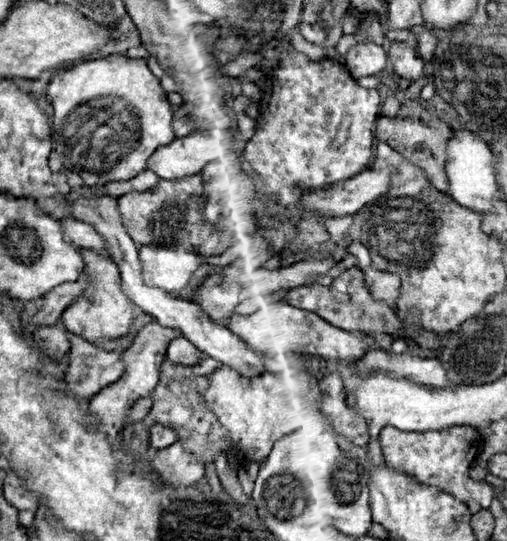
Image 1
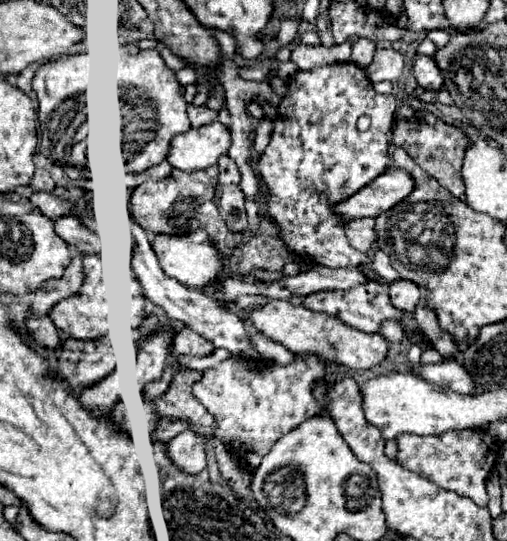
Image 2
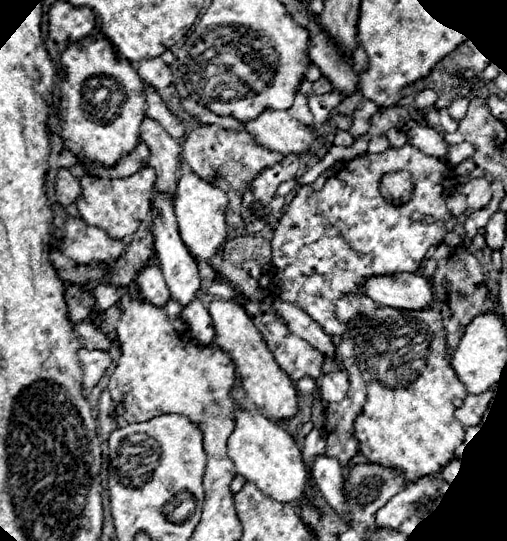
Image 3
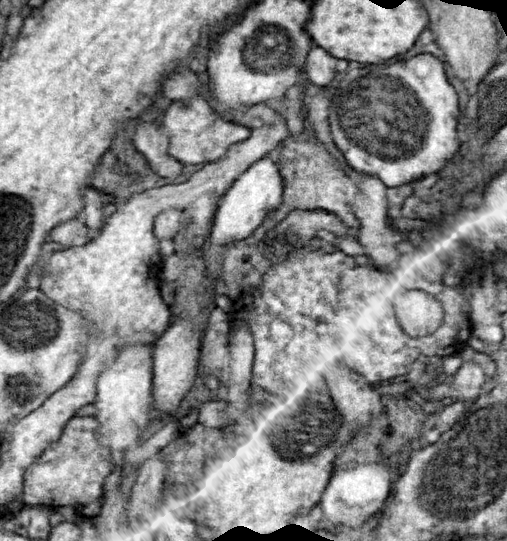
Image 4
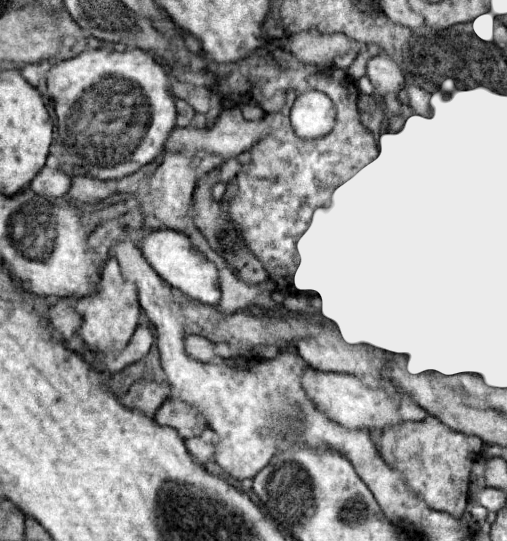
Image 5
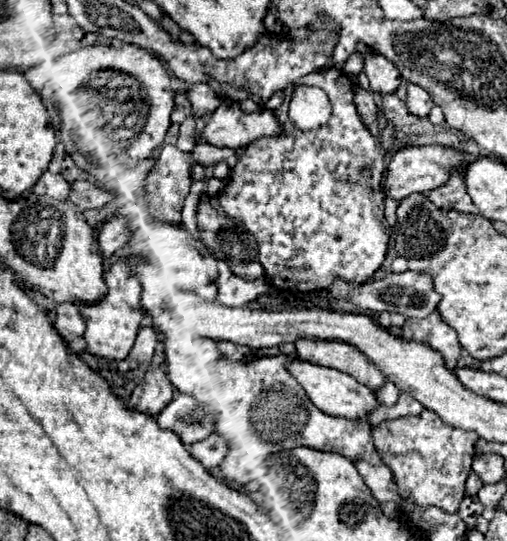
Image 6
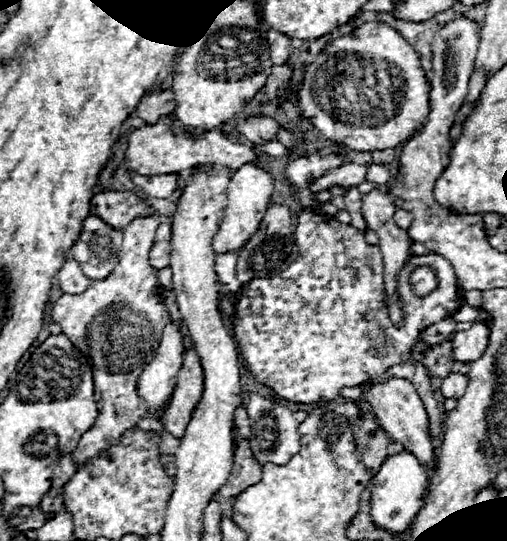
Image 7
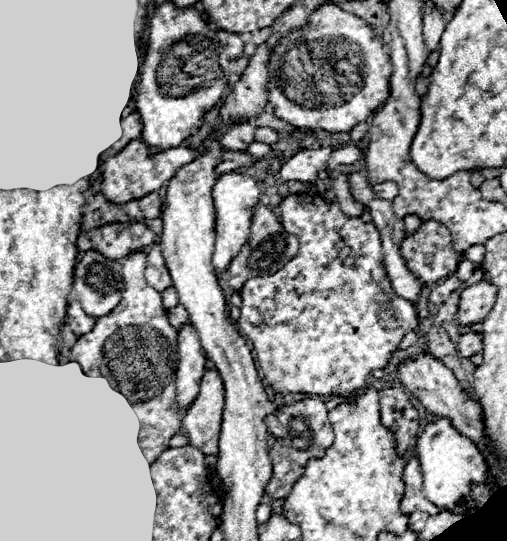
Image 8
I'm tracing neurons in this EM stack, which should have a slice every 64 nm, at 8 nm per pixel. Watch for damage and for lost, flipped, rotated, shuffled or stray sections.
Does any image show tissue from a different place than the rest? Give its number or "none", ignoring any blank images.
none

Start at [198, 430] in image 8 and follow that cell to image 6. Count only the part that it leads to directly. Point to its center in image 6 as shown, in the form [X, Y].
[346, 357]

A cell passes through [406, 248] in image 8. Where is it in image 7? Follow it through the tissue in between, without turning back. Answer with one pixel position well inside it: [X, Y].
[296, 331]

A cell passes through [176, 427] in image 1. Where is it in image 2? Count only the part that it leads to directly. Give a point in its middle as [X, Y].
[177, 402]

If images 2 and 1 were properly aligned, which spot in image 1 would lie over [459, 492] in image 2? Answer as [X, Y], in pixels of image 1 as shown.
[440, 488]

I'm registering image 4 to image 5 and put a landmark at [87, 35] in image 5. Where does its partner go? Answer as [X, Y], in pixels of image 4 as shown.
[470, 91]

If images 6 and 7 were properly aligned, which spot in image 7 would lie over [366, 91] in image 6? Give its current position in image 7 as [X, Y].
[454, 329]

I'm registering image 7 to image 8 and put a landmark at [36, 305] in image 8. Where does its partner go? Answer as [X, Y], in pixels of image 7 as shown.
[34, 259]

